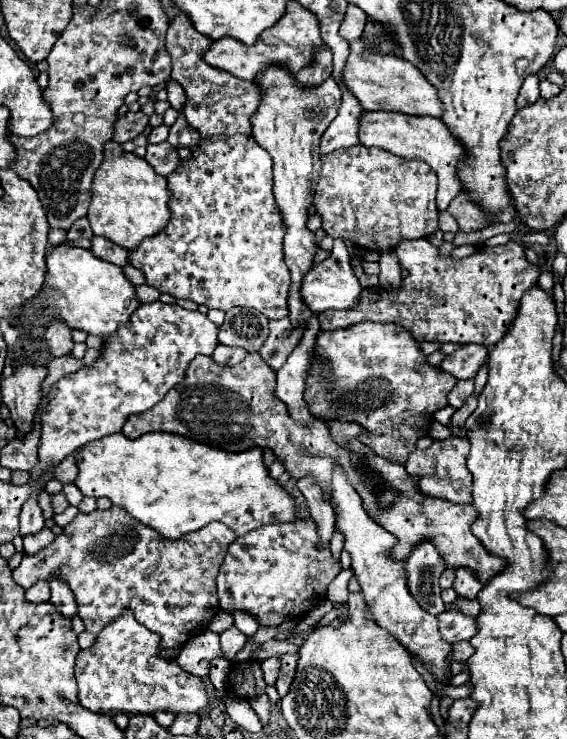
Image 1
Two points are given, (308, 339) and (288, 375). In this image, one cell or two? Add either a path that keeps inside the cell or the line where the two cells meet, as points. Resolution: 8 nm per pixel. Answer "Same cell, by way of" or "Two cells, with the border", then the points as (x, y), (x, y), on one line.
Same cell, by way of (284, 373)

